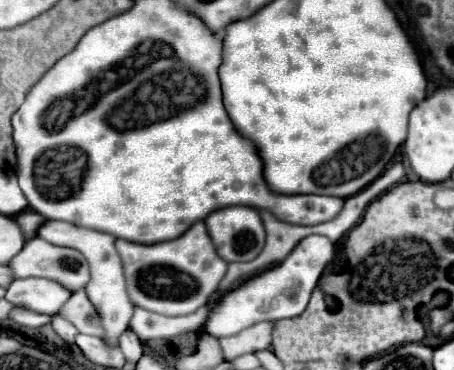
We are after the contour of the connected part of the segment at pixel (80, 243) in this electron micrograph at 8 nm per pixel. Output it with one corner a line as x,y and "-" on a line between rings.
44,221
38,227
36,237
44,239
44,241
50,241
52,245
72,247
72,249
78,249
80,253
84,253
84,257
90,263
90,271
92,271
92,279
86,287
86,295
100,315
100,325
104,329
102,339
104,339
106,345
118,345
120,335
128,329
128,319
132,317
134,309
132,309
132,303
130,303
130,299
124,291
122,263
120,263
120,257
116,255
116,249
114,249
116,237
104,235
104,233
98,233
98,231
88,231
84,227
72,227
70,223
60,223
60,221

